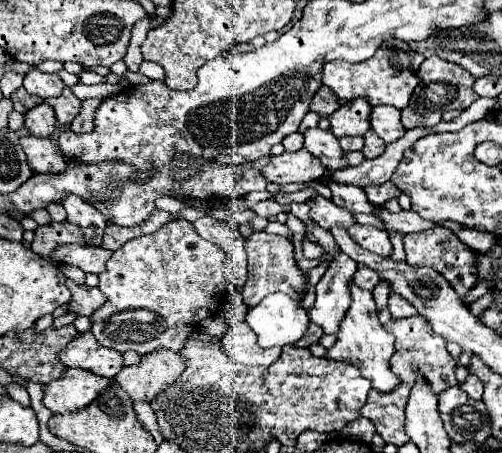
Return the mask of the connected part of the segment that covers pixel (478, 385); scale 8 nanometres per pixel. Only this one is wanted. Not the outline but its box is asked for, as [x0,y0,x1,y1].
[460,374,484,400]

